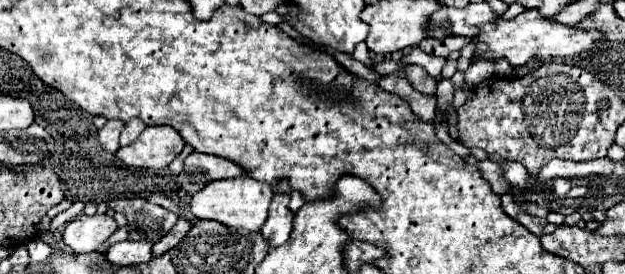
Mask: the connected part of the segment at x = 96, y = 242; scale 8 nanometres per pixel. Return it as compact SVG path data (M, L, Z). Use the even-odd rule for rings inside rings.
M82 215L64 227L64 243L74 253L90 253L106 243L116 229L118 223L110 215Z

